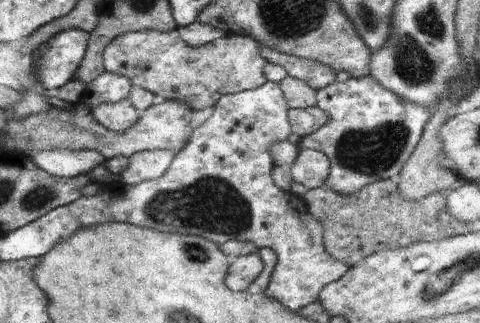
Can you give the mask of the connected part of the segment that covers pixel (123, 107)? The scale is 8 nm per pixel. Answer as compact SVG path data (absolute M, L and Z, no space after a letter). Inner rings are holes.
M125 98L92 109L92 117L112 133L126 133L140 118L138 110Z

